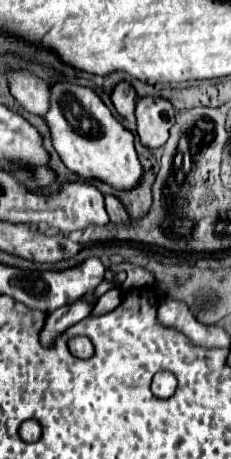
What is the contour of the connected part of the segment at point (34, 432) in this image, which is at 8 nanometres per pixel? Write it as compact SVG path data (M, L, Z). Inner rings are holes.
M25 420L19 428L19 436L23 442L35 442L41 438L41 426L35 420Z

